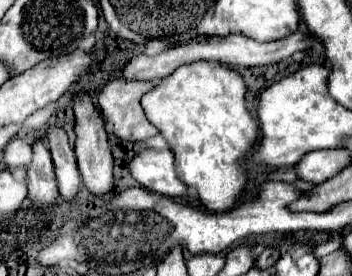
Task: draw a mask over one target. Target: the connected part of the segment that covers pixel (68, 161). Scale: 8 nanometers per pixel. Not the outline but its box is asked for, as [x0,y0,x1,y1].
[49,128,81,202]

